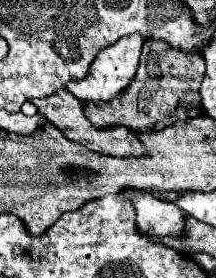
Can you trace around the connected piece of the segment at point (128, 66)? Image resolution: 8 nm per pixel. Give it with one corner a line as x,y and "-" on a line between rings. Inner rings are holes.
132,34
132,36
124,36
120,38
116,44
104,48
102,52
98,52
98,56
94,58
88,76
82,82
70,82
66,88
70,94
74,94
80,102
94,102
100,104
104,100
114,100
114,96
120,96
124,92
124,88
128,88
128,84
134,80
136,70
138,70
138,60
140,60
140,50
142,50
144,38
140,34

